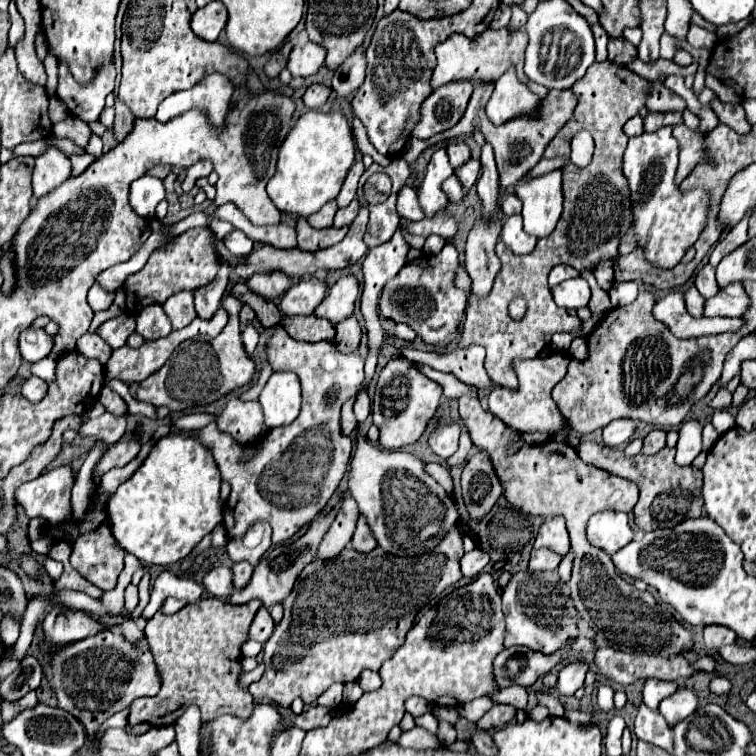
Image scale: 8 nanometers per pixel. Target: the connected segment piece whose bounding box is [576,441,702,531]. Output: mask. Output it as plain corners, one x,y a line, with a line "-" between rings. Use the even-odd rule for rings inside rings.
582,441
576,447
578,455
584,459
584,463
596,463
600,469
606,469
612,475
624,477
638,485
640,499
634,505
636,515
636,527
642,531
654,531
664,527
676,527
680,521
690,517
702,515
702,471
688,465
680,467
674,463
674,449
664,447
656,455
634,455
626,457
622,449
618,447
606,447
594,441

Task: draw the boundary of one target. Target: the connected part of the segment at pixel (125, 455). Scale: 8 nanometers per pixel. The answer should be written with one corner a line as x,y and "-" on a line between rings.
118,441
116,445
110,445
108,451
102,455
102,459
94,465
92,469
92,477
102,477
102,473
110,471
112,467
120,467
130,463
140,451
140,443
138,441

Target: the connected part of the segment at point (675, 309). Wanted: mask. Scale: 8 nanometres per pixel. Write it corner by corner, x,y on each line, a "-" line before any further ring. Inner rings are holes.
670,291
654,305
654,317
672,329
680,339
694,339
702,335
720,335
726,331
738,331
744,327
742,317
701,317
688,315
684,295
678,291

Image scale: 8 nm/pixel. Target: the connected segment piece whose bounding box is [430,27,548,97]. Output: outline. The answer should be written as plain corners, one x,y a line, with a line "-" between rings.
500,27
496,29
486,29
476,37
466,37
462,33
452,33
446,41
436,45
436,59
438,65
432,73
432,89
438,89
446,83
452,81
472,81
472,83
494,83
506,69
510,69
512,65
518,71
518,79
524,81
538,97
544,97
548,93
546,87
526,79
524,75
524,47
528,43
528,35
524,33
524,29
514,29
510,31
508,27

